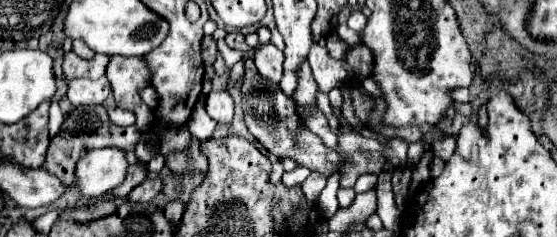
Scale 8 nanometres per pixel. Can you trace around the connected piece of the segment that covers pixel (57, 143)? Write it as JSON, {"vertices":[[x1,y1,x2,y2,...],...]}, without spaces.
{"vertices":[[98,106,96,110,72,110,70,116,62,124,62,132,50,140,50,148,48,148,48,156,46,156,44,168,52,176,60,178,60,182,64,182,64,186,68,188,74,182,76,162,86,152,90,152,94,148,120,148,122,152,130,152,130,150,136,148,136,144,138,144,138,130,136,130,136,126,128,126,128,128,114,126,110,122,104,106]]}

